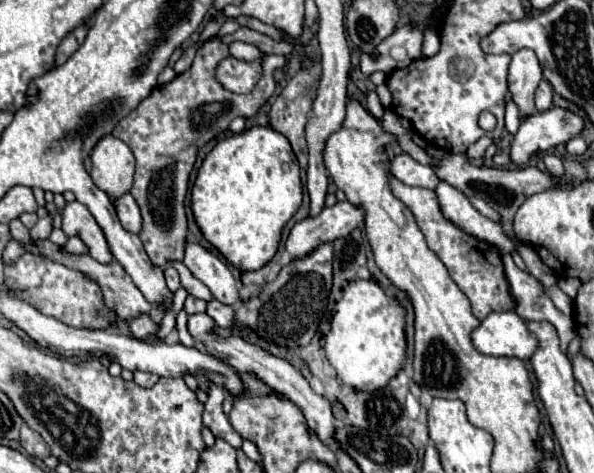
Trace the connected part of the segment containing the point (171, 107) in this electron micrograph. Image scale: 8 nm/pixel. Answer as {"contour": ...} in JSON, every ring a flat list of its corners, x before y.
{"contour":[[218,37,208,39,192,61,192,67,182,75,176,75,170,83,156,87,120,125,114,129,114,137,122,139,136,157,136,173,132,195,140,205,144,227,140,239,150,261,158,267,164,267,170,261,180,261,184,257,186,241,186,213,184,213,184,195,188,189,188,175,196,161,200,145,208,143,216,135,228,129,228,123,234,117,252,117,256,115,266,101,276,91,274,71,286,65,282,55,262,55,262,77,250,93,232,93,222,87,216,79,216,67,222,59,230,57,230,45]]}

